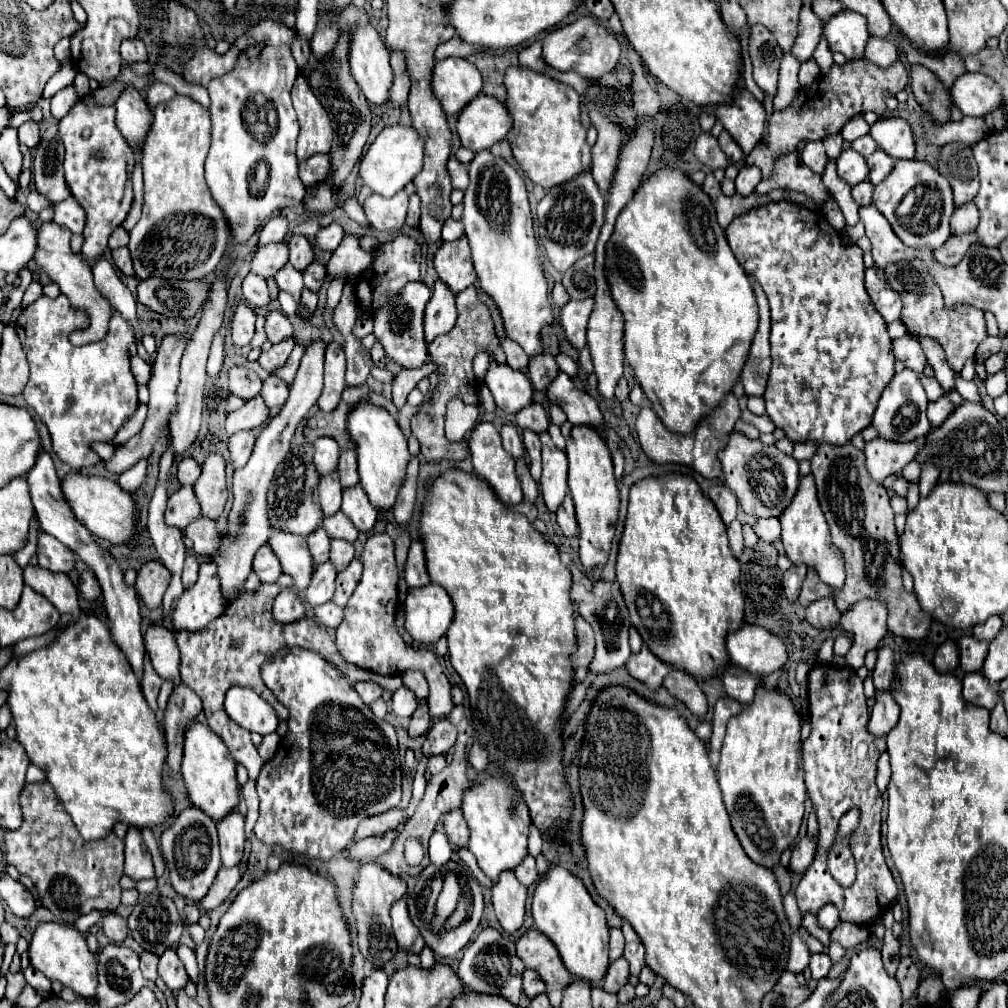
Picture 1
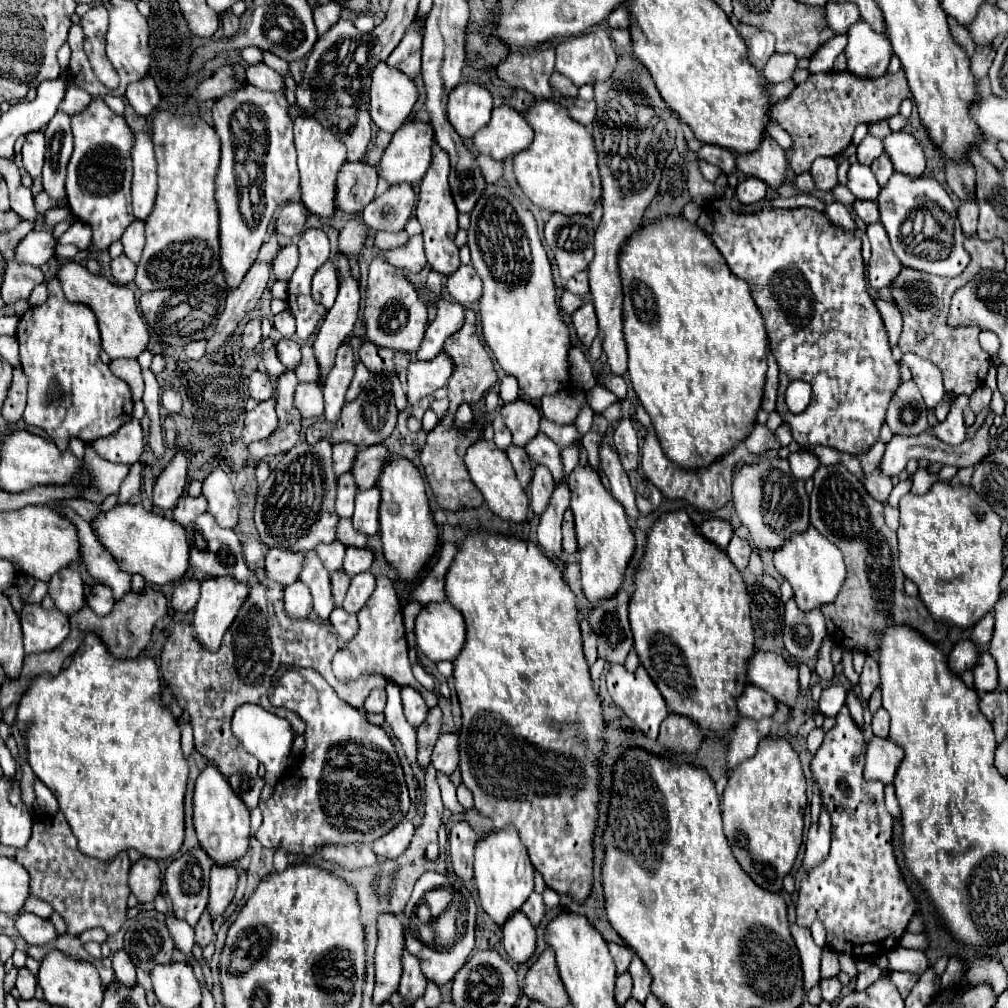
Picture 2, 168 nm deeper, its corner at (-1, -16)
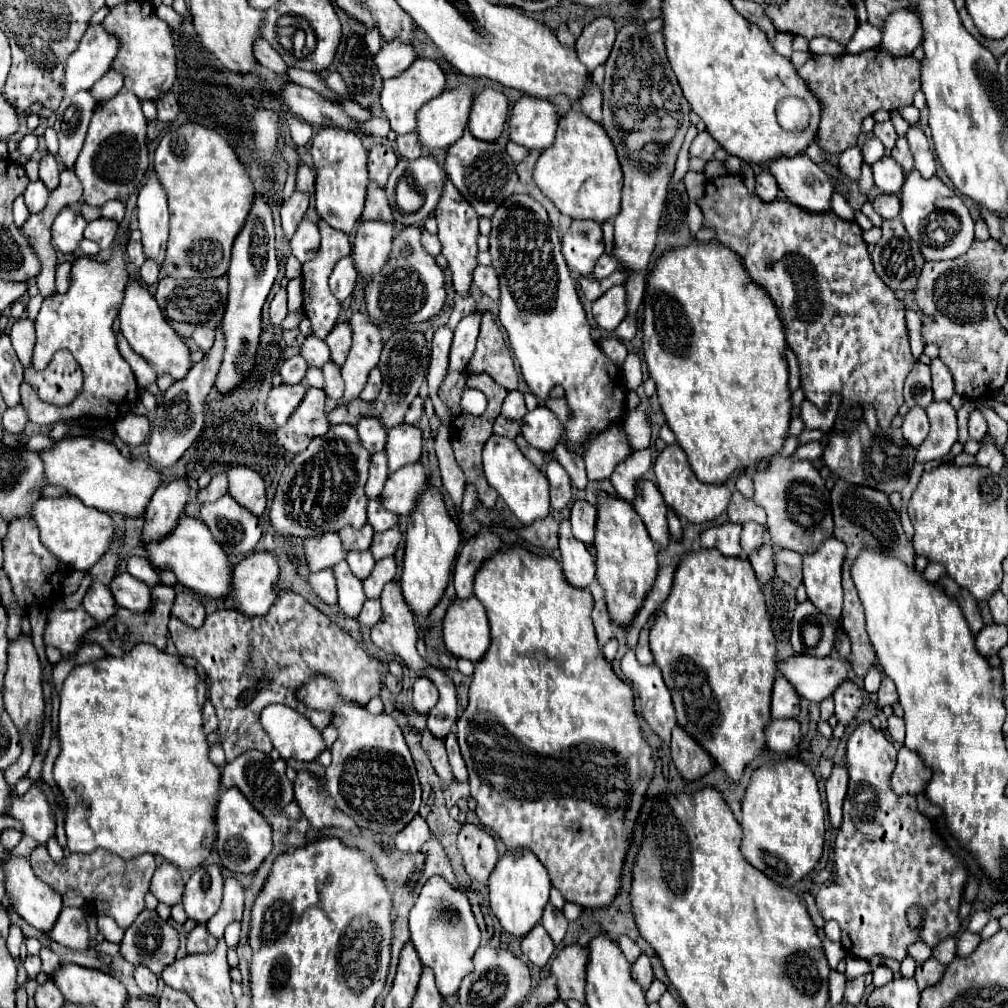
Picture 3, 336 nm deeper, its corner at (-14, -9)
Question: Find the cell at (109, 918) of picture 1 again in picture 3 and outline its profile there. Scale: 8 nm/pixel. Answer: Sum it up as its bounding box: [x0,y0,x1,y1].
[135,965,157,995]

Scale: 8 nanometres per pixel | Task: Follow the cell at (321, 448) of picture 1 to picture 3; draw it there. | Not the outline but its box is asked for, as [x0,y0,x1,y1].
[357,417,387,453]

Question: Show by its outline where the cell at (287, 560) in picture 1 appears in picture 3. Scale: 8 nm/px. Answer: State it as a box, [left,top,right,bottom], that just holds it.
[331,561,365,617]

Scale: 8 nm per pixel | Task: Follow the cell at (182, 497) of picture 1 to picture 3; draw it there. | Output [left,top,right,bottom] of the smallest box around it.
[197,473,227,505]

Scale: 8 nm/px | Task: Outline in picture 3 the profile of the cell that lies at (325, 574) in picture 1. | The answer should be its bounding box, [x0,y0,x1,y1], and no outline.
[347,551,375,581]

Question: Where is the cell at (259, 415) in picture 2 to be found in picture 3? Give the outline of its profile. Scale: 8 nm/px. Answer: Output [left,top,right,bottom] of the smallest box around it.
[267,385,307,427]

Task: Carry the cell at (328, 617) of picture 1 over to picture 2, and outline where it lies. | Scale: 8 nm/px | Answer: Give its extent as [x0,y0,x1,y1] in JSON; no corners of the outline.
[330,608,358,642]

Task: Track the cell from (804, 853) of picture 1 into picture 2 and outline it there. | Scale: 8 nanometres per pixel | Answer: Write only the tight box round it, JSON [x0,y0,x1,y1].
[804,806,832,870]

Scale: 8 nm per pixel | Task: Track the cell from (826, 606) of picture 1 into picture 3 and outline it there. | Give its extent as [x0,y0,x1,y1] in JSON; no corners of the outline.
[833,679,863,725]

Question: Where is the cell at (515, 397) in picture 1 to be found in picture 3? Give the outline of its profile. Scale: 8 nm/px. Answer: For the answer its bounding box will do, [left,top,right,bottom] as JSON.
[521,405,561,453]

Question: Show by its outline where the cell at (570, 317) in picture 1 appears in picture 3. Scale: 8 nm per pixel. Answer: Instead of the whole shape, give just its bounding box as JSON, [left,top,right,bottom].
[593,287,625,333]

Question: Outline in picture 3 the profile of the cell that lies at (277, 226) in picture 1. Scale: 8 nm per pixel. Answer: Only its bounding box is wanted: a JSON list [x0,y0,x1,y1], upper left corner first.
[297,165,315,197]

